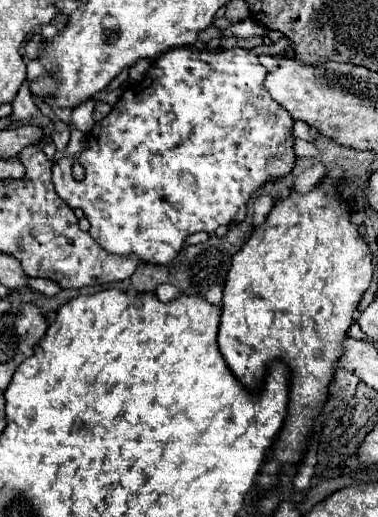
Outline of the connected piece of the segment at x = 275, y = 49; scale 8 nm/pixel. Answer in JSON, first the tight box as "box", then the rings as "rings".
{"box":[250,37,291,56],"rings":[[[282,37],[282,39],[269,46],[258,46],[251,49],[250,51],[252,51],[252,53],[254,53],[256,56],[259,56],[261,54],[275,56],[280,55],[282,52],[285,52],[285,49],[291,48],[291,42],[288,39],[286,39],[286,37]]]}

